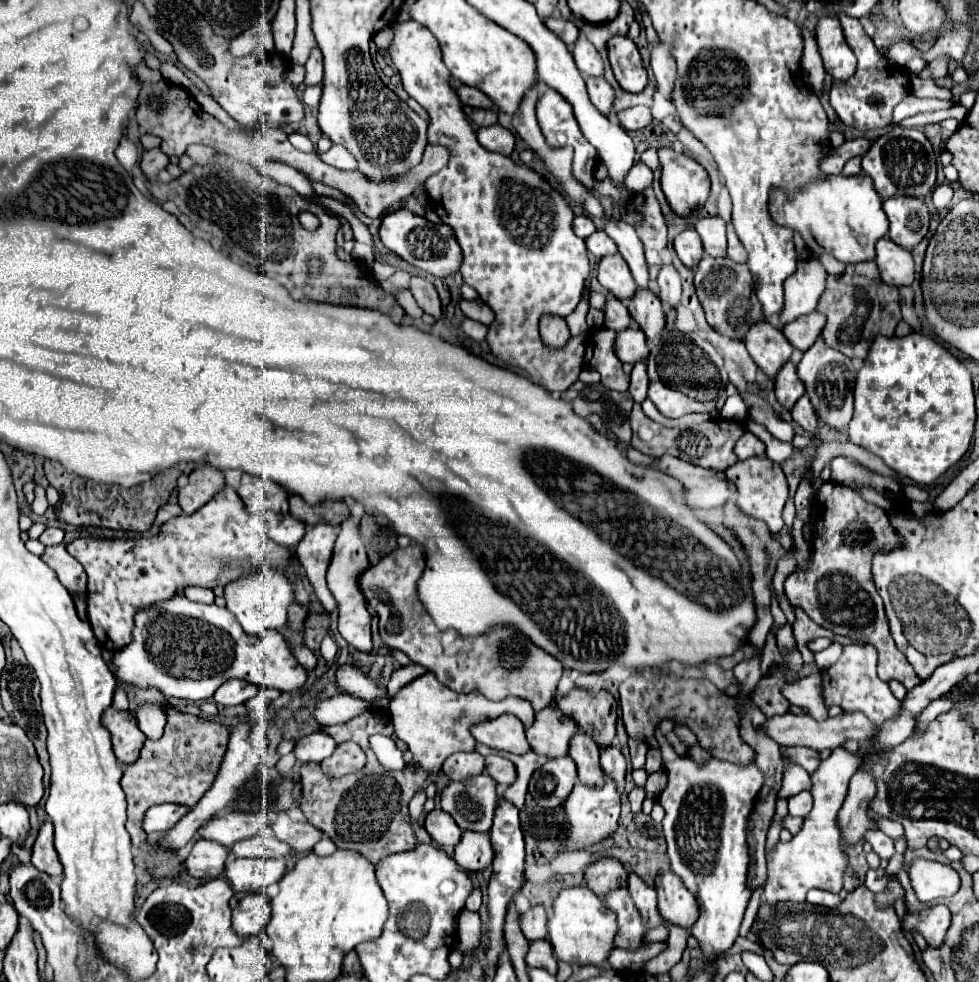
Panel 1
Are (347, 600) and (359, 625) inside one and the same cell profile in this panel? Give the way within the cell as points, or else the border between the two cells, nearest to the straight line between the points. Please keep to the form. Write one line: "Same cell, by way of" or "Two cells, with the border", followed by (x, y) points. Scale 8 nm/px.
Same cell, by way of (359, 610)

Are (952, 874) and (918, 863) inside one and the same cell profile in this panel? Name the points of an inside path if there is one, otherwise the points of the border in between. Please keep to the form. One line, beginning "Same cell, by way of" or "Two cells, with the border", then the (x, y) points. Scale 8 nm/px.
Same cell, by way of (935, 873)

